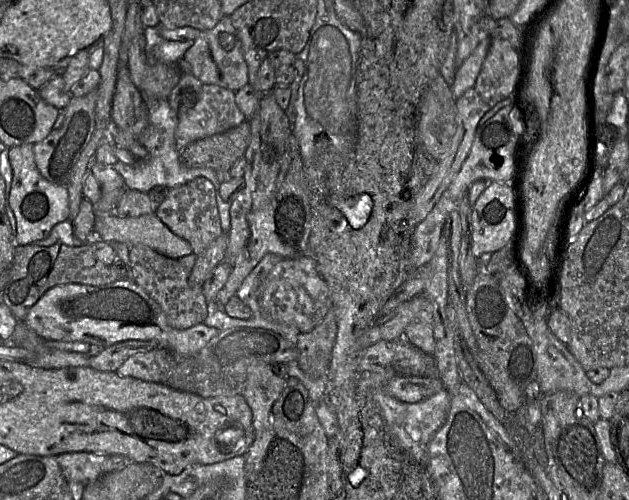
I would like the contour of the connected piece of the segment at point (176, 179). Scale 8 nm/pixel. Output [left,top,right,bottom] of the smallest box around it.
[114,100,230,234]

